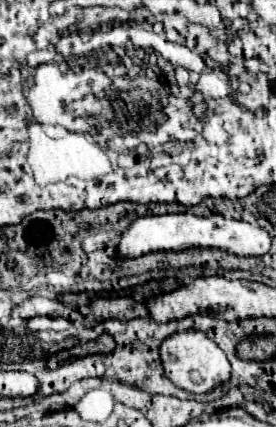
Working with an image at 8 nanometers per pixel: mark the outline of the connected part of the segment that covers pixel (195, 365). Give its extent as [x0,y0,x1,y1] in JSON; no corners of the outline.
[160,328,230,394]

